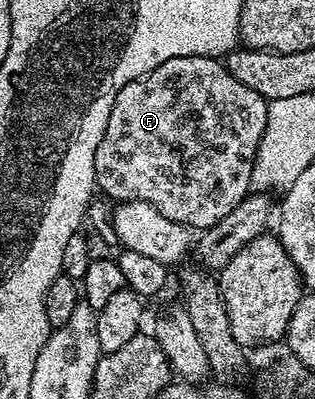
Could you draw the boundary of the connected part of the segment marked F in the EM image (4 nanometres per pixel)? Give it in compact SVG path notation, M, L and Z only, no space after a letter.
M194 55L193 57L173 57L169 61L165 61L161 65L157 65L157 69L153 69L147 75L141 75L138 79L129 81L123 86L117 93L117 97L113 101L113 109L109 113L109 125L105 125L105 137L101 137L101 145L97 145L97 157L95 158L95 186L101 192L104 191L106 198L111 201L126 201L129 199L140 199L145 201L149 205L153 205L157 209L157 213L161 213L169 221L174 223L182 223L184 227L188 229L206 229L212 227L217 221L221 221L221 217L225 217L229 213L233 213L233 209L237 209L237 205L242 199L246 199L249 192L252 190L251 185L251 170L254 167L255 154L258 151L259 142L262 139L262 134L265 133L266 129L266 115L267 115L267 104L268 100L253 91L247 85L243 85L241 81L233 77L233 73L227 71L226 66L219 59L211 59L207 55Z

